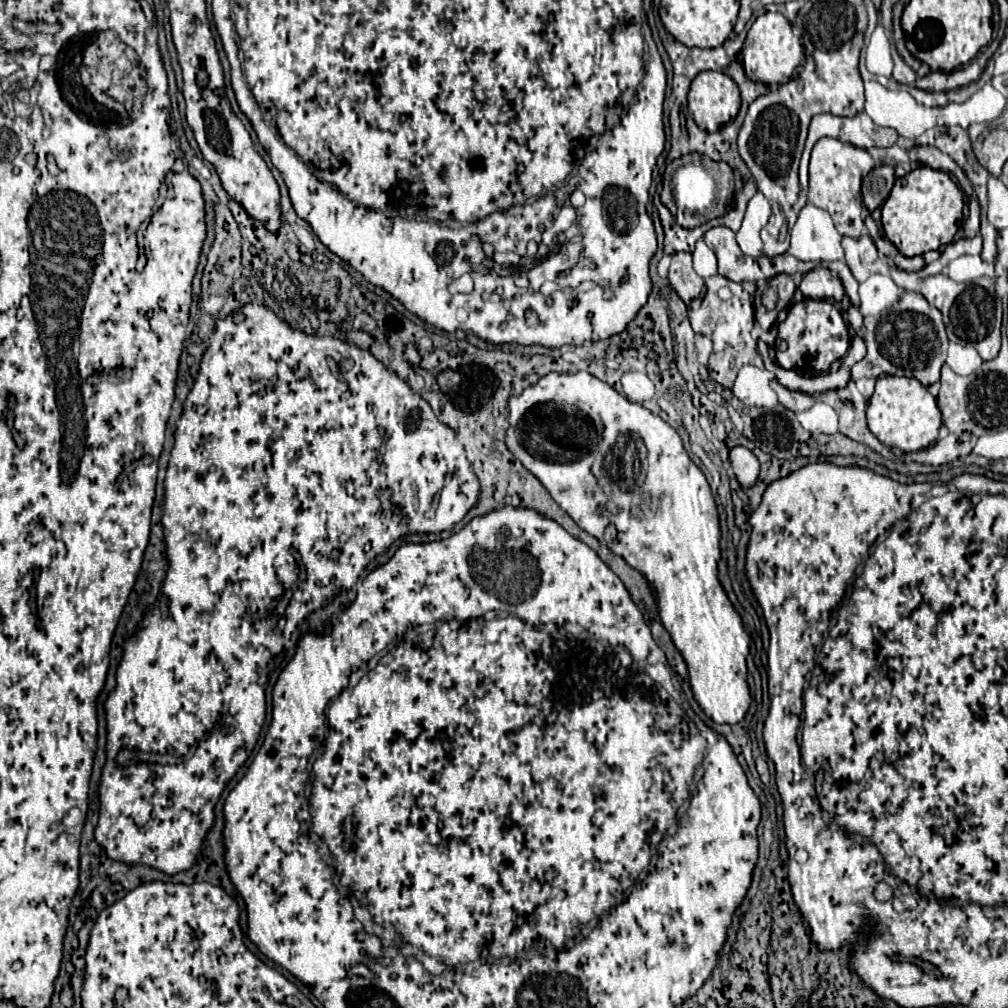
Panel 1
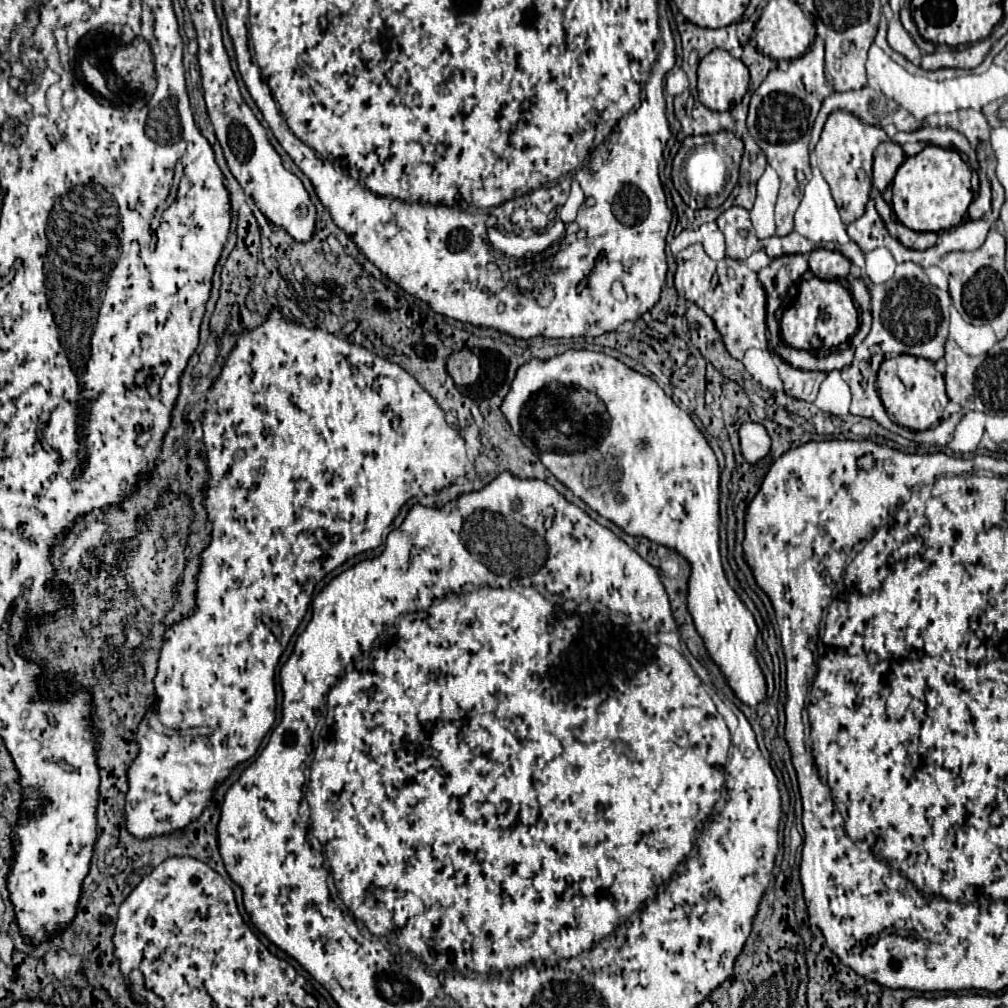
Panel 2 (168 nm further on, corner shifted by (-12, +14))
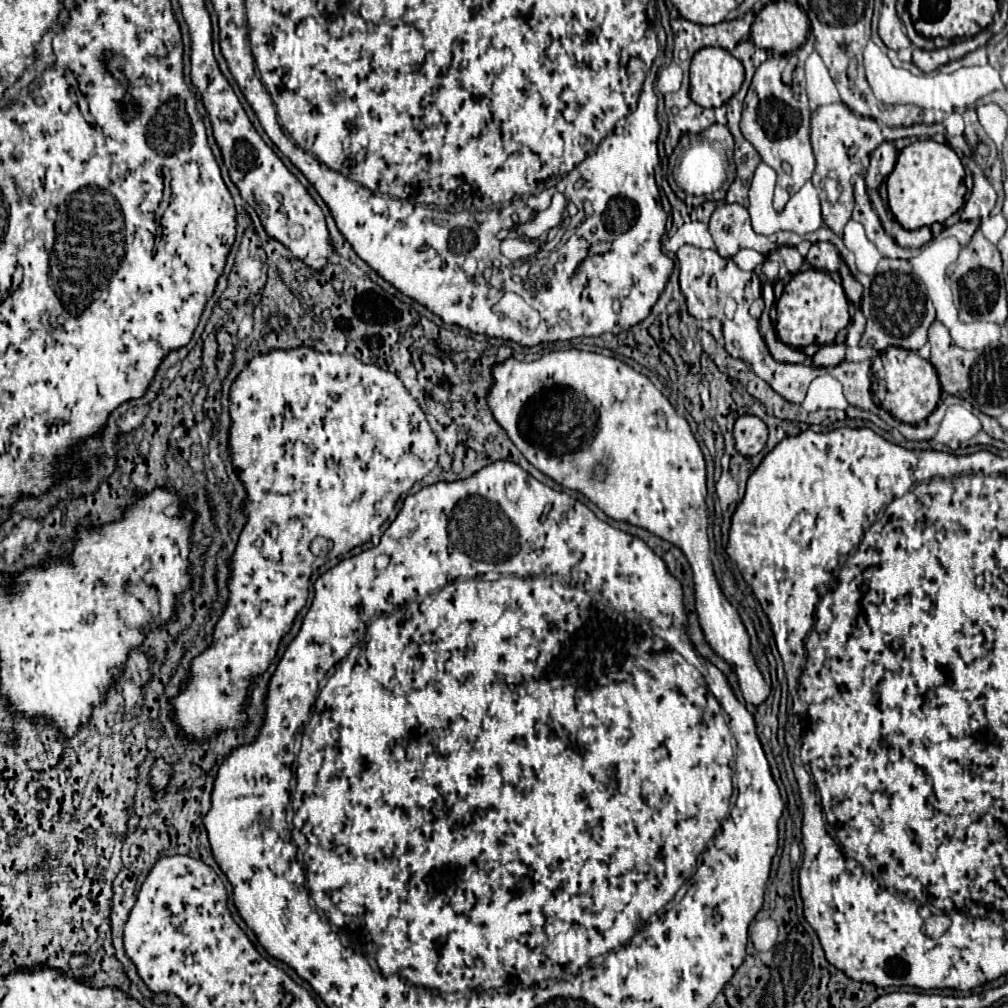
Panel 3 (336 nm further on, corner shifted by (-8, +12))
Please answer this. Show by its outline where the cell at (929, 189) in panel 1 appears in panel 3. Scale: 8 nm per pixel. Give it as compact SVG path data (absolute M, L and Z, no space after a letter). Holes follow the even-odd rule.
M918 139L900 151L894 169L886 179L886 187L888 207L904 229L930 227L932 223L944 223L962 207L966 195L964 167L946 143Z

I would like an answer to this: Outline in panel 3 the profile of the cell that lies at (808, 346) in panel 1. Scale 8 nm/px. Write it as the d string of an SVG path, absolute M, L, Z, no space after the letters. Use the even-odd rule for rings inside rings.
M816 269L792 275L792 279L784 285L782 297L776 303L776 311L778 337L796 349L804 349L806 345L832 343L836 339L836 333L850 323L848 299L842 285L836 283L828 273Z

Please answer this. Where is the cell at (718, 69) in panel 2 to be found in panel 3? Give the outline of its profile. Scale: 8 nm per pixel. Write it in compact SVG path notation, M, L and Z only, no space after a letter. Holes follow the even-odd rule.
M704 47L690 63L690 97L702 107L720 107L744 81L742 63L720 47Z

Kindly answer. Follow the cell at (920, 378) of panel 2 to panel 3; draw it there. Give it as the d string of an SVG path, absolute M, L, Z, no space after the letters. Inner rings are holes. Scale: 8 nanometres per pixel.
M888 347L872 361L872 393L876 401L902 423L916 425L924 421L938 405L940 381L930 361L902 347Z

